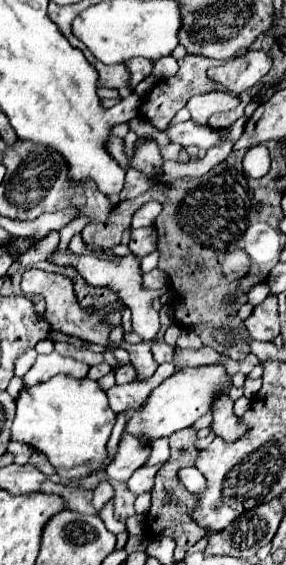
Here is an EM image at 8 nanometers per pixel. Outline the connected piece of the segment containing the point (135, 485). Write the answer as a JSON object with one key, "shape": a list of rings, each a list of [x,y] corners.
{"shape":[[[159,463],[159,465],[143,465],[143,467],[139,467],[139,469],[131,475],[131,479],[127,481],[129,489],[131,489],[135,495],[151,491],[151,489],[153,489],[155,475],[157,475],[157,471],[159,471],[159,467],[162,465],[163,464]]]}

